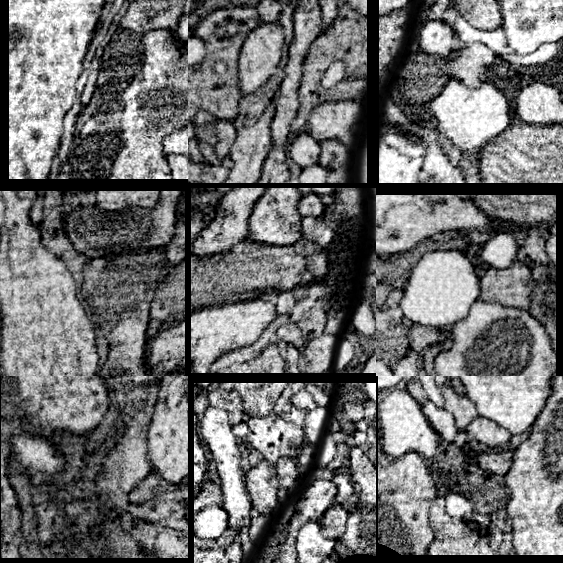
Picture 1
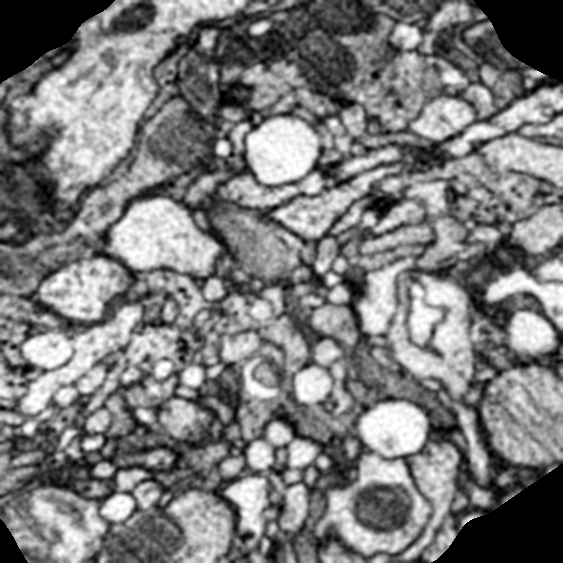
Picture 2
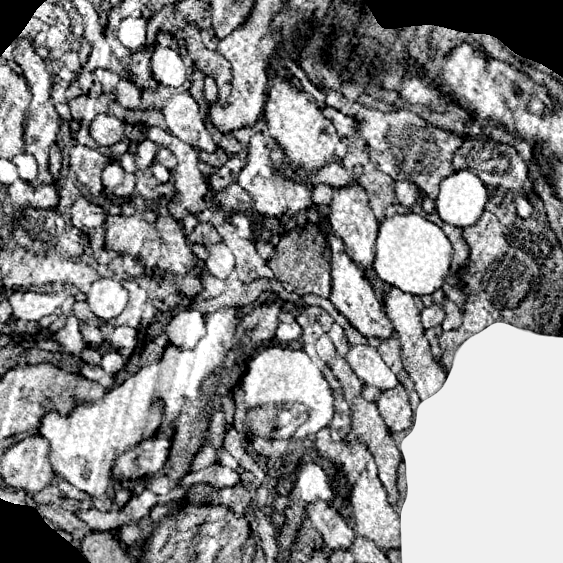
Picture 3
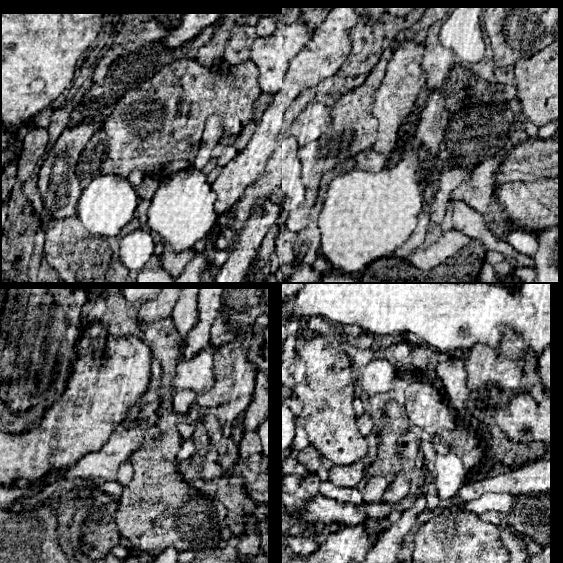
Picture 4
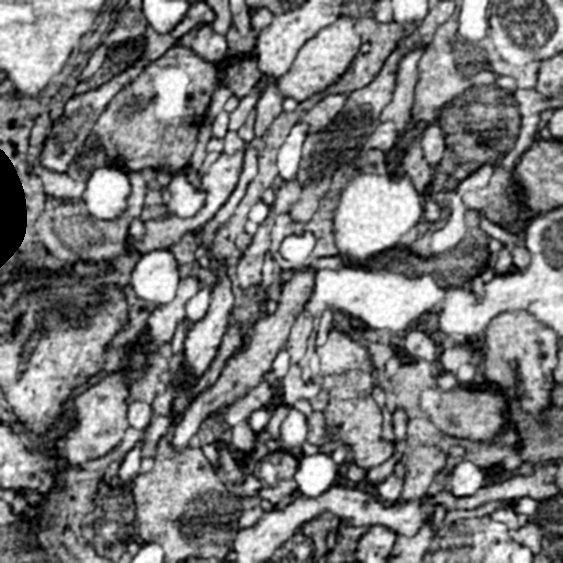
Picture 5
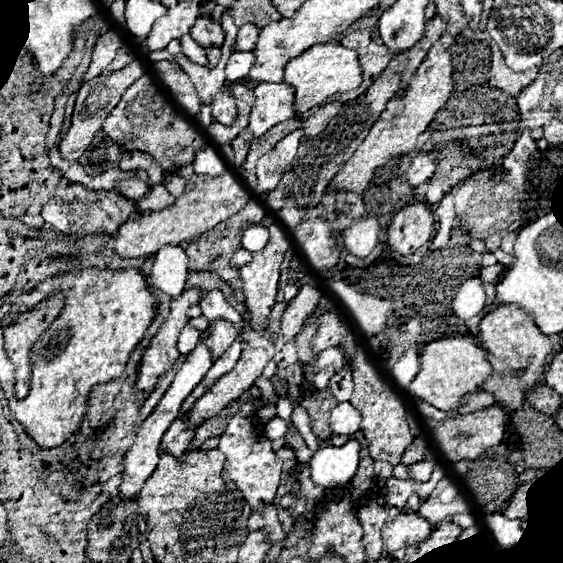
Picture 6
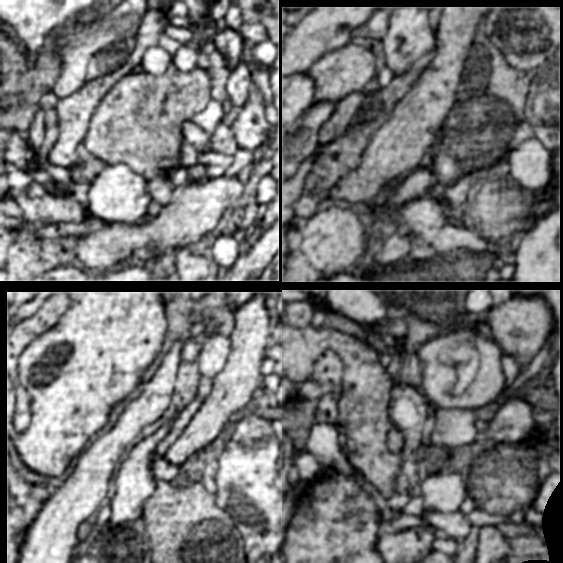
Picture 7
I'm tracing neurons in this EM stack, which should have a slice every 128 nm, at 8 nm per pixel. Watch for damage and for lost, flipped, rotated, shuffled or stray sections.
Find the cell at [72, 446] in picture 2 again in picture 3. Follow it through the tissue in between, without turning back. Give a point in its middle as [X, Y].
[83, 107]

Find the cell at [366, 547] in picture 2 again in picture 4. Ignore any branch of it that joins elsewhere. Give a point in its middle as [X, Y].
[450, 316]

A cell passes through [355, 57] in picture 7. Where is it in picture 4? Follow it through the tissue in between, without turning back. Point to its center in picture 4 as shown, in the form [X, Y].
[324, 55]

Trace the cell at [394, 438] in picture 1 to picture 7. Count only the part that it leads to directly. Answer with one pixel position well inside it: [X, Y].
[444, 492]

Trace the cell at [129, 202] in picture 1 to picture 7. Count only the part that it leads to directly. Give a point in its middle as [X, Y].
[140, 123]

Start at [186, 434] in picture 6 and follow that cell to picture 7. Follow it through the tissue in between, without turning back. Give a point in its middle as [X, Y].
[163, 469]

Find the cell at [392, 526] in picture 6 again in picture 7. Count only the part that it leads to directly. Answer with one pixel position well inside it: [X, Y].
[403, 549]

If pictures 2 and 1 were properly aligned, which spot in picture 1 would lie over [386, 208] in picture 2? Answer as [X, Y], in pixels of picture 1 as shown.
[309, 158]

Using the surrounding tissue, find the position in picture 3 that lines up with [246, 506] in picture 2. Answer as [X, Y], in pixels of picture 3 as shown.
[54, 294]

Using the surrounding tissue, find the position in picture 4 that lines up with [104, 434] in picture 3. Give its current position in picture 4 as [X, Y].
[497, 328]

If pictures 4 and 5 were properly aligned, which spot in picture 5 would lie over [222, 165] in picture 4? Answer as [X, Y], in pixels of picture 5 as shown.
[220, 152]

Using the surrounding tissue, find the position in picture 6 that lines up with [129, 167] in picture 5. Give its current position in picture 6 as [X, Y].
[143, 157]

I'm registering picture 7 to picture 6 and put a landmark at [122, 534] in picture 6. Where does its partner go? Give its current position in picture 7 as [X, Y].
[124, 547]

